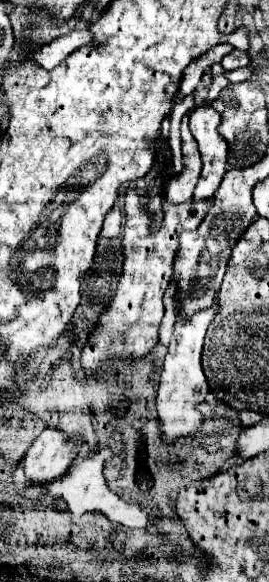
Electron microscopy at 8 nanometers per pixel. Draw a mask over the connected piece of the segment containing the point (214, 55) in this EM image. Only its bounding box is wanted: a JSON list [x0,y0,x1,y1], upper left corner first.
[175,44,229,98]

